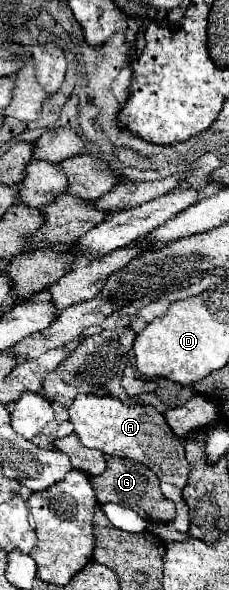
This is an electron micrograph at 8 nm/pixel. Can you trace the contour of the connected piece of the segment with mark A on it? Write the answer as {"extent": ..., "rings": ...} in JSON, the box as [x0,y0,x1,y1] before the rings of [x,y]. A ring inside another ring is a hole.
{"extent":[69,394,189,532],"rings":[[[79,394],[75,396],[69,408],[69,420],[75,424],[75,434],[87,448],[101,450],[107,456],[129,458],[153,470],[159,478],[163,496],[173,500],[177,506],[177,516],[169,526],[173,526],[179,532],[189,530],[189,508],[183,500],[183,488],[187,484],[189,464],[185,460],[183,440],[173,434],[161,412],[157,412],[153,406],[127,406],[113,396],[97,398]]]}

